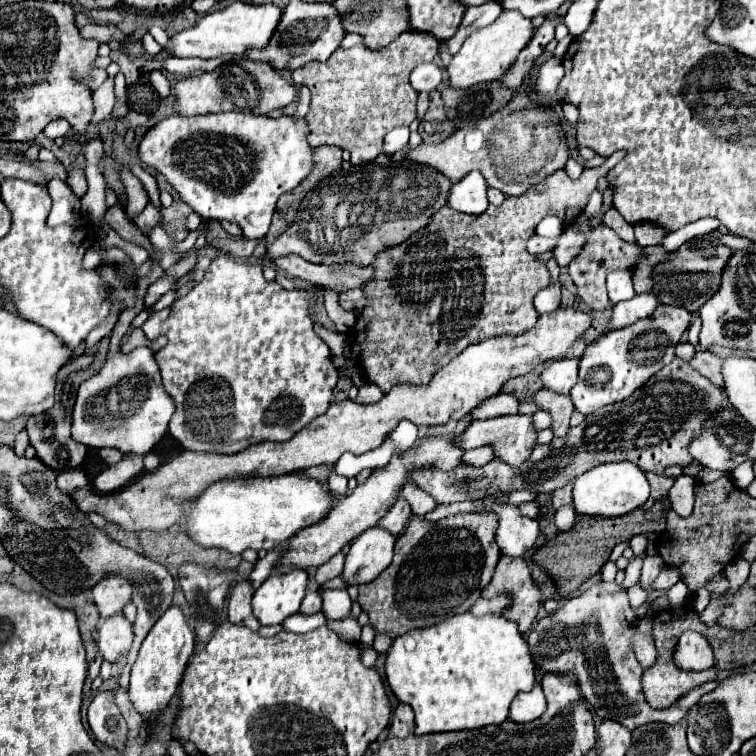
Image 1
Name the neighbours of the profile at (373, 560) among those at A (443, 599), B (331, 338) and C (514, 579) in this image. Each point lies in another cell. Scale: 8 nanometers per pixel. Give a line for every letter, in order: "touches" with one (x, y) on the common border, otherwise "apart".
A: touches (385, 567)
B: apart
C: apart

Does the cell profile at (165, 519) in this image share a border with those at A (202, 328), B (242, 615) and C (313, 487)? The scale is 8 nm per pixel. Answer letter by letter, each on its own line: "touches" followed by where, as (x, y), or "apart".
A: touches (261, 441)
B: apart
C: touches (236, 477)

